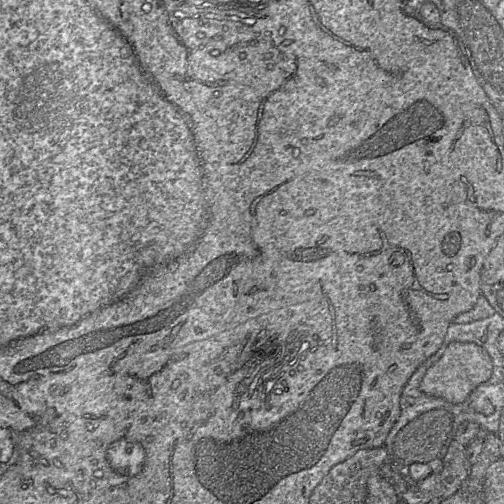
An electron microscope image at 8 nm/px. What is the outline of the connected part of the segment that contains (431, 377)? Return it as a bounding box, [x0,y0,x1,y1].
[420,342,492,403]

